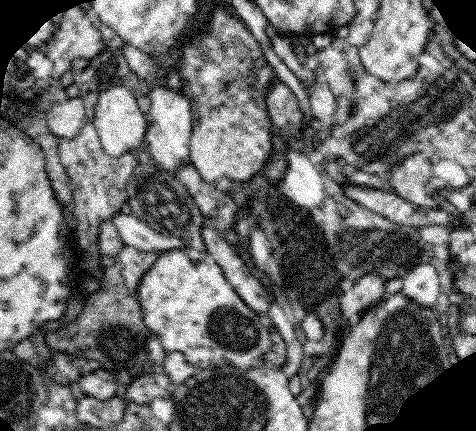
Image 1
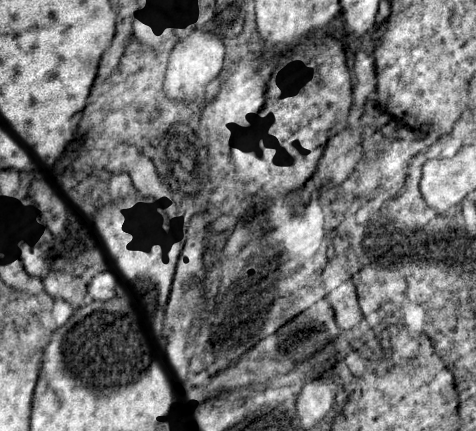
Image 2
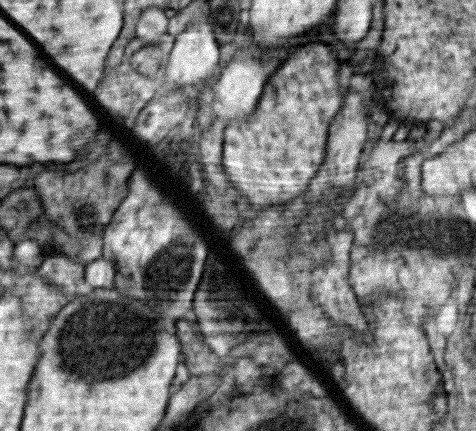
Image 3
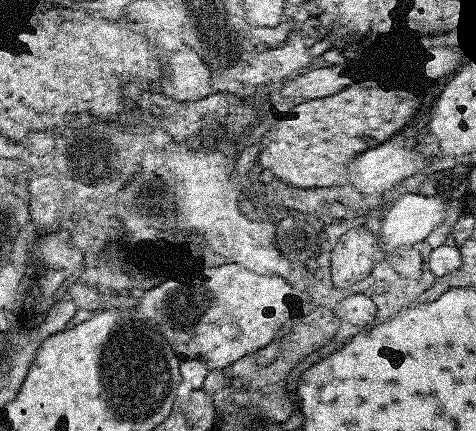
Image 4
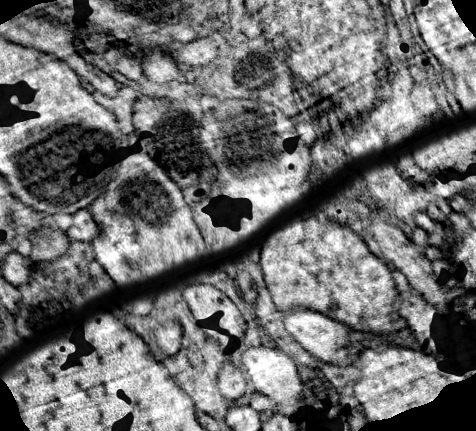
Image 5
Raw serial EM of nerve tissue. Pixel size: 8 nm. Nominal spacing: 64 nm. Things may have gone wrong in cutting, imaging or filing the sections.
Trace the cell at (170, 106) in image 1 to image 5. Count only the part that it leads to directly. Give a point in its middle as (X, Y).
(325, 338)

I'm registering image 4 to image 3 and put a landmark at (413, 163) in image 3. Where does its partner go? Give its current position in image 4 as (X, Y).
(277, 33)

